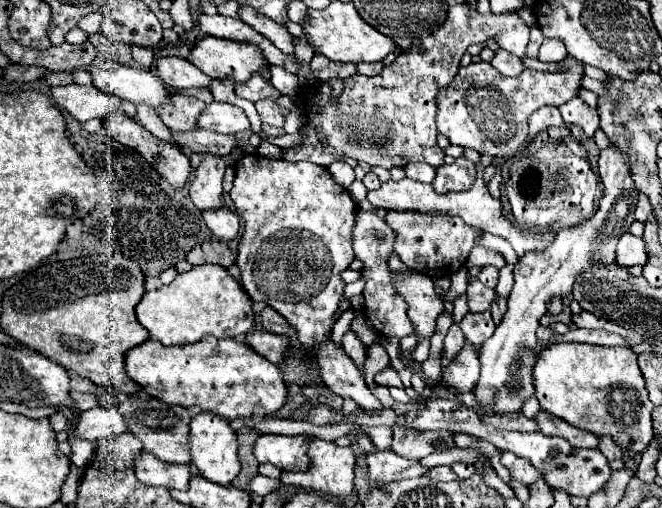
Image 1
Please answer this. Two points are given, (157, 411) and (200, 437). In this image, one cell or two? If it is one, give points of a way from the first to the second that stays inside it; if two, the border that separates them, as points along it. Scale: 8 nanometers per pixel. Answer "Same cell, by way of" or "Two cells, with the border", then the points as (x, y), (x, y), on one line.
Two cells, with the border (192, 418), (189, 432), (190, 455), (192, 458), (192, 466)

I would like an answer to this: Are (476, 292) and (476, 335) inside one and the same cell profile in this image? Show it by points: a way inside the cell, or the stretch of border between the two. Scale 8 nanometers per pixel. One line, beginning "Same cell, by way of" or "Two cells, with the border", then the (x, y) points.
Two cells, with the border (469, 311), (471, 311), (472, 313), (490, 311)

